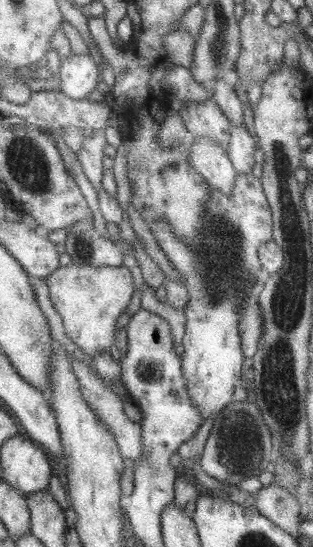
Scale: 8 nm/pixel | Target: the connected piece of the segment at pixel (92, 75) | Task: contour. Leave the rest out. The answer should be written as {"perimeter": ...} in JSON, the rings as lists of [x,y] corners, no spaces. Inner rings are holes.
{"perimeter":[[[88,52],[68,55],[59,67],[59,74],[60,90],[77,102],[88,98],[87,94],[99,84],[99,66]]]}

